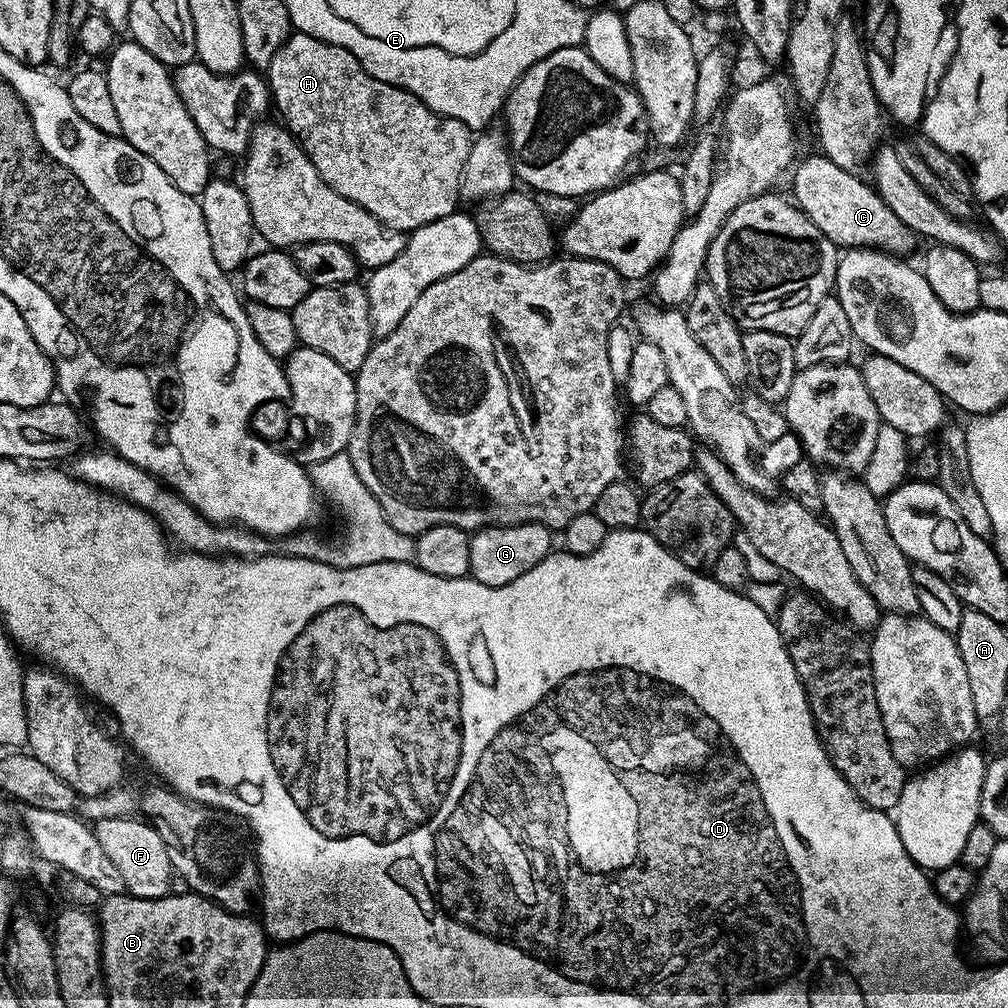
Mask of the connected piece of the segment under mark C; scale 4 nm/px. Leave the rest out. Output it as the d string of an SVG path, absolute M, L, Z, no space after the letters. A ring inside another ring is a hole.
M815 154L808 156L800 165L795 165L792 176L792 192L794 203L801 212L807 214L810 222L826 234L841 249L849 248L878 248L882 252L893 254L908 254L912 252L918 243L915 232L901 222L898 214L882 202L875 189L854 172L842 170L834 162L830 162L827 156Z

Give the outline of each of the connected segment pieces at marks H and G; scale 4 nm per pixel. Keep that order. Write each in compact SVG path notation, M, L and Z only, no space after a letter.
M297 31L274 54L266 79L275 111L284 115L283 123L304 147L320 177L342 198L362 206L384 227L405 234L457 211L462 166L466 166L474 139L465 124L430 111L414 94L374 78L350 50Z
M515 524L473 531L470 536L470 566L468 567L471 579L482 582L486 586L501 588L514 582L514 578L522 578L526 570L538 566L538 562L542 562L542 558L546 558L552 551L551 532L551 528L541 524Z

